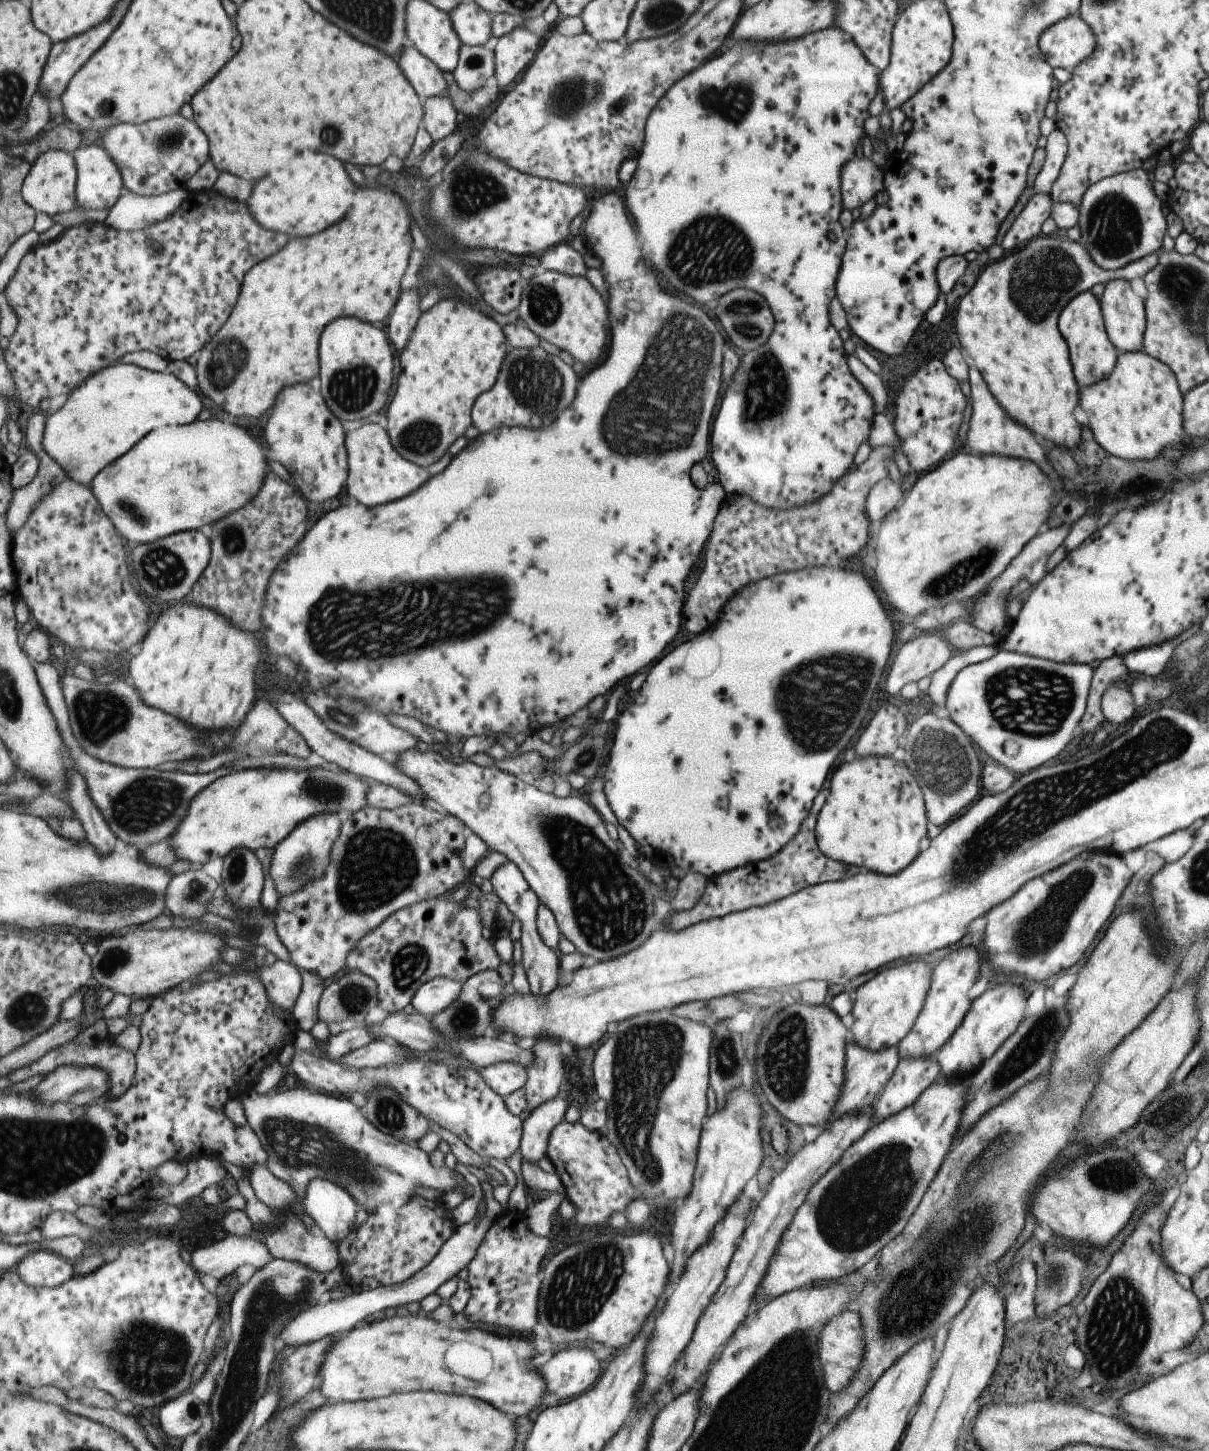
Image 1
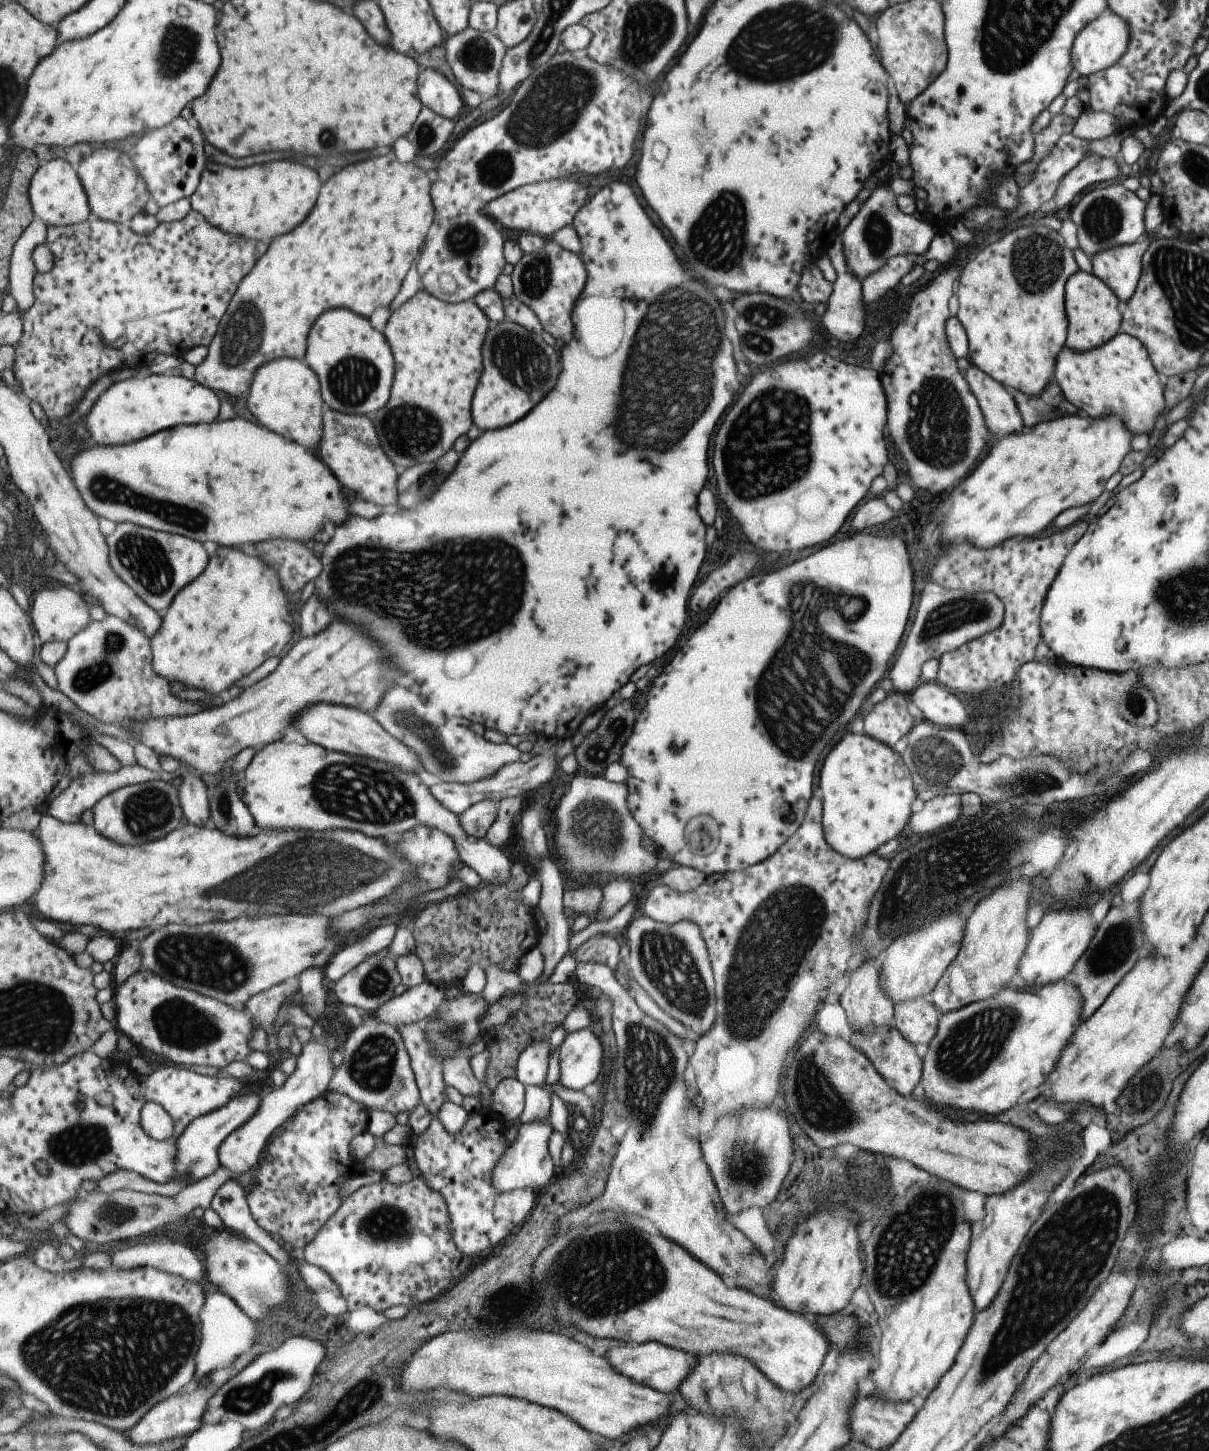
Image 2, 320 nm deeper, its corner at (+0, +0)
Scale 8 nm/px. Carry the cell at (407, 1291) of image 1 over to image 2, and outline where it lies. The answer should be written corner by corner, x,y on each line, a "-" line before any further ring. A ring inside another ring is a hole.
551,1116
549,1119
521,1124
511,1147
507,1149
495,1167
493,1184
496,1189
507,1192
527,1187
536,1190
547,1187
556,1166
550,1151
550,1140
556,1136
556,1130
550,1118

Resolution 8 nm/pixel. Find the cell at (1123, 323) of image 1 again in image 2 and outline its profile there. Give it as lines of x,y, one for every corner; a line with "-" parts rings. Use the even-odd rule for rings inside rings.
1163,221
1154,235
1145,234
1130,245
1114,246
1093,253
1089,257
1091,273
1112,290
1122,305
1136,289
1142,269
1140,260
1148,243
1156,238
1172,238
1178,235
1173,226

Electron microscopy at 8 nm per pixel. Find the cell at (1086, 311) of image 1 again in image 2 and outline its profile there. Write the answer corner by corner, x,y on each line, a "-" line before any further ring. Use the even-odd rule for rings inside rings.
1078,269
1064,284
1064,311
1068,322
1065,347
1074,351
1086,351
1104,345
1119,330
1121,324
1121,302
1112,290
1103,284
1093,273

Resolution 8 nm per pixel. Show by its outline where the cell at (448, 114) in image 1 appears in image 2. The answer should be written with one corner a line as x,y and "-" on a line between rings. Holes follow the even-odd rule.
421,69
418,78
419,96
425,107
447,118
457,118
464,98
458,84
451,82
441,71

